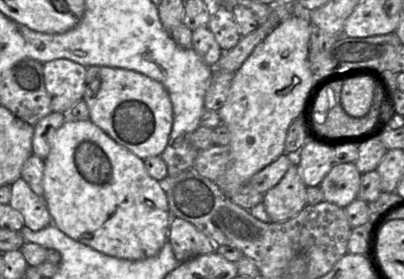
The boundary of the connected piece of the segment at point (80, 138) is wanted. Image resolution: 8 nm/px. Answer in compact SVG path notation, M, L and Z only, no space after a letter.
M68 119L51 137L50 151L44 159L43 199L52 224L70 238L106 255L143 260L158 254L168 241L172 220L164 185L152 178L144 160L114 141L90 120Z

